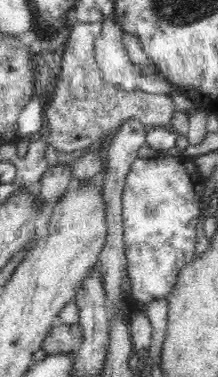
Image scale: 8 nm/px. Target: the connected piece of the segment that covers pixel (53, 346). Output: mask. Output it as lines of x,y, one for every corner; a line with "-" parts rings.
59,322
50,328
46,334
41,348
47,355
76,352
80,349
83,340
83,331
78,323
64,325

